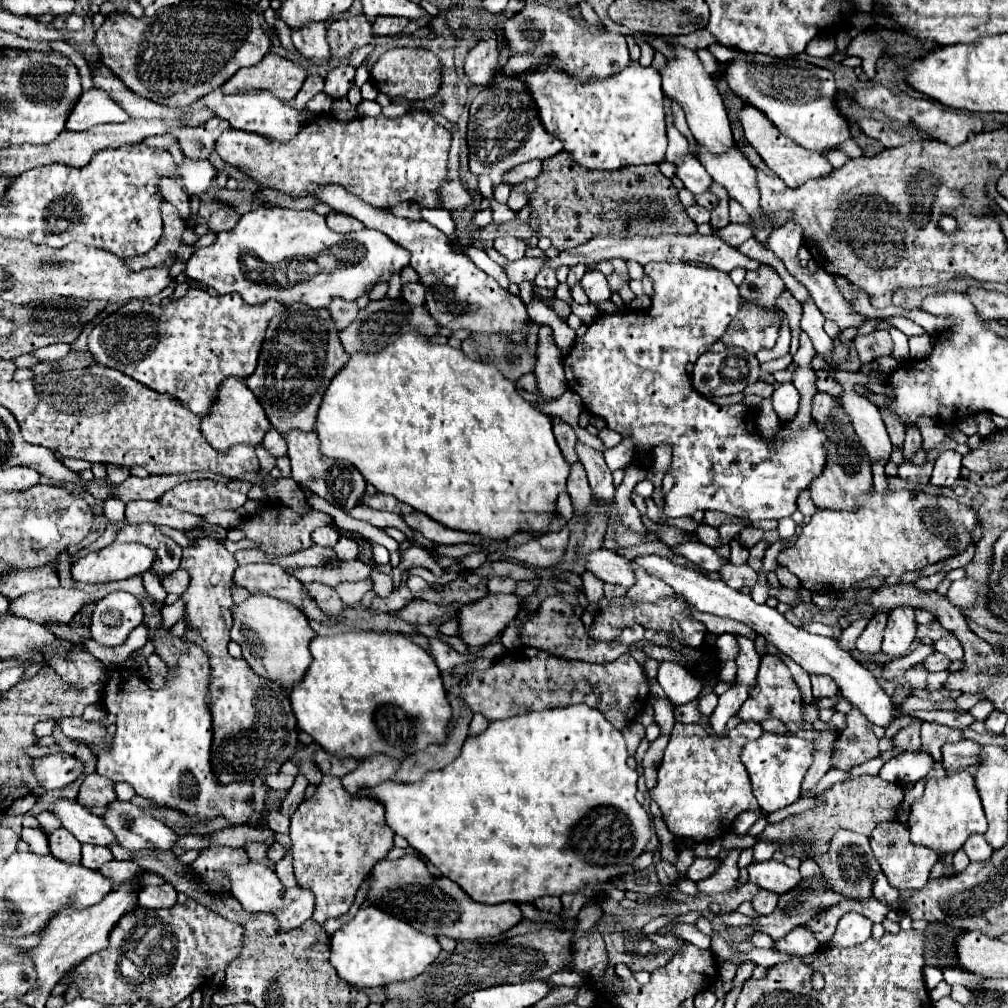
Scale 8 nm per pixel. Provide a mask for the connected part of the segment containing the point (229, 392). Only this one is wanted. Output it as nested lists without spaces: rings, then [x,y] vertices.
[[[228,378],[224,384],[220,384],[216,392],[216,400],[212,402],[212,408],[206,416],[202,416],[202,436],[208,440],[208,444],[214,450],[228,450],[232,444],[248,442],[252,446],[260,444],[264,434],[270,430],[270,422],[256,400],[256,396],[246,388],[244,380],[238,378]]]

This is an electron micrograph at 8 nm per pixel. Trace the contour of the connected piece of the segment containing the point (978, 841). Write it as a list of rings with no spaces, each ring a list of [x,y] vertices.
[[[972,834],[972,836],[966,840],[964,850],[966,850],[970,862],[984,862],[984,860],[988,860],[988,858],[992,856],[992,852],[994,852],[994,850],[990,848],[990,844],[986,842],[986,838],[980,836],[980,834]]]

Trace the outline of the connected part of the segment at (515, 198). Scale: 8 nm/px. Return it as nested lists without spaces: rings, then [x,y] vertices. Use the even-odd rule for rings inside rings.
[[[531,178],[521,184],[514,185],[507,205],[514,211],[521,210],[529,201],[529,195],[537,186],[537,179]]]

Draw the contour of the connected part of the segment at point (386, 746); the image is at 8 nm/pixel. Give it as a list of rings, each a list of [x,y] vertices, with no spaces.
[[[338,632],[330,636],[316,636],[310,642],[314,662],[304,678],[288,690],[294,716],[302,732],[310,734],[326,752],[336,756],[352,756],[364,760],[372,754],[384,752],[392,758],[404,758],[428,744],[446,740],[446,724],[452,718],[452,708],[440,680],[440,670],[432,656],[404,634],[380,632]]]

